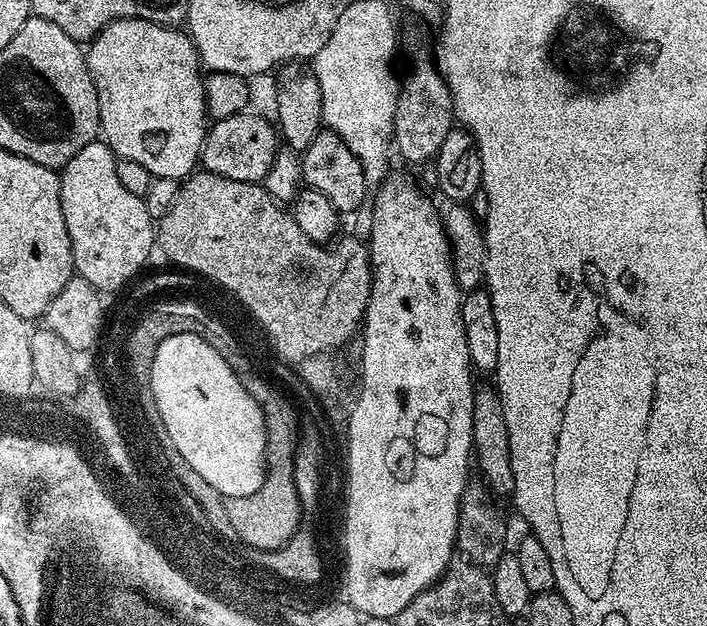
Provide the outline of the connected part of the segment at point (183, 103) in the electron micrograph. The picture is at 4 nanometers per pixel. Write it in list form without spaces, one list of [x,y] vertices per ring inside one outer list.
[[[113,20],[86,48],[90,78],[98,90],[100,131],[109,148],[121,160],[138,162],[153,178],[174,178],[178,182],[192,175],[200,164],[200,151],[208,135],[210,117],[204,101],[204,76],[200,55],[187,31],[149,20]]]

